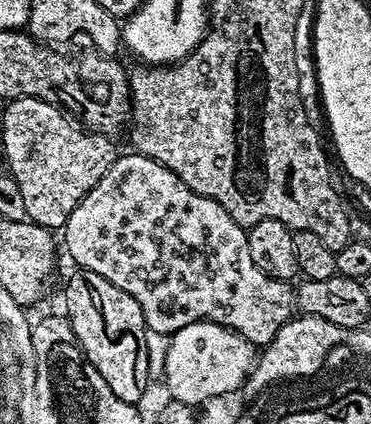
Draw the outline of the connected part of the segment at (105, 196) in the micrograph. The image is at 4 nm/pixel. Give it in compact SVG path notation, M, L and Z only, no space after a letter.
M127 151L124 157L123 154L116 156L109 171L105 171L105 175L101 175L97 187L93 187L89 191L89 195L85 195L85 199L81 199L81 203L77 203L77 207L73 207L73 215L69 215L69 219L63 224L61 236L63 236L64 243L67 244L68 255L76 261L79 269L88 269L101 275L101 279L109 279L109 283L113 283L113 287L121 287L123 293L133 295L133 299L137 299L137 303L145 315L148 330L152 333L170 335L181 327L189 327L189 323L194 321L212 321L240 333L250 345L265 347L275 338L277 331L281 331L284 323L291 320L293 310L297 305L296 294L288 282L278 281L265 275L265 271L261 271L261 267L257 267L257 263L253 263L253 259L249 259L247 229L237 224L229 215L229 211L225 211L225 207L221 207L221 203L217 203L205 195L197 195L197 191L185 187L185 183L181 183L181 179L177 179L177 175L173 175L169 171L169 167L157 163L152 157L146 157L134 151Z

